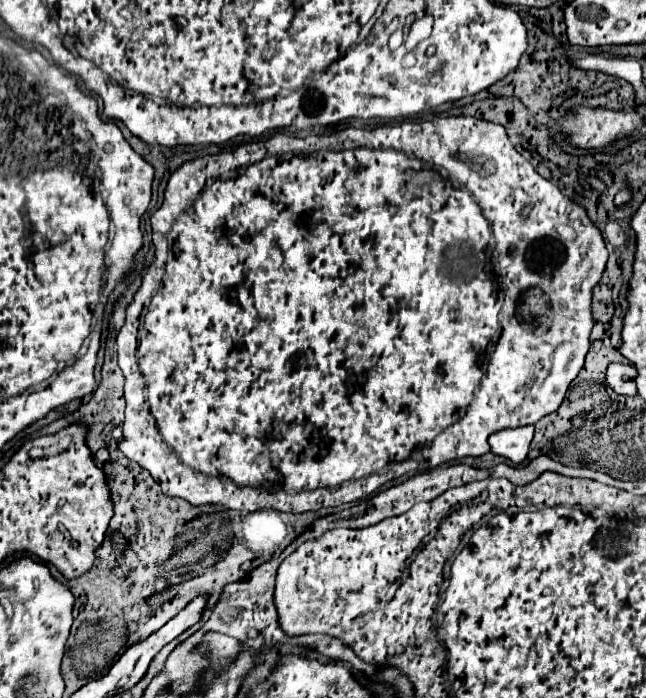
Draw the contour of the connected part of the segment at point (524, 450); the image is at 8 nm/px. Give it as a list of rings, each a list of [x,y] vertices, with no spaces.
[[[534,426],[494,432],[494,434],[488,438],[488,442],[490,442],[490,452],[508,458],[508,460],[512,460],[514,464],[520,464],[520,462],[526,458],[526,454],[528,454],[532,436],[534,436]]]

